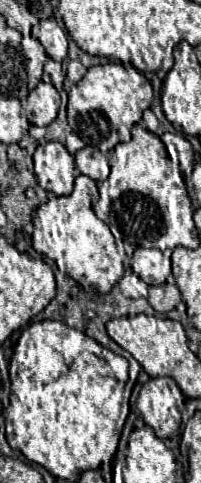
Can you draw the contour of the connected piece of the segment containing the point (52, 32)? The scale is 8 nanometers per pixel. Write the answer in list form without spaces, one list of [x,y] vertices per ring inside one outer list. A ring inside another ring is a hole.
[[[54,17],[40,21],[32,28],[31,33],[45,46],[49,58],[53,58],[55,62],[61,62],[67,58],[67,36]]]

